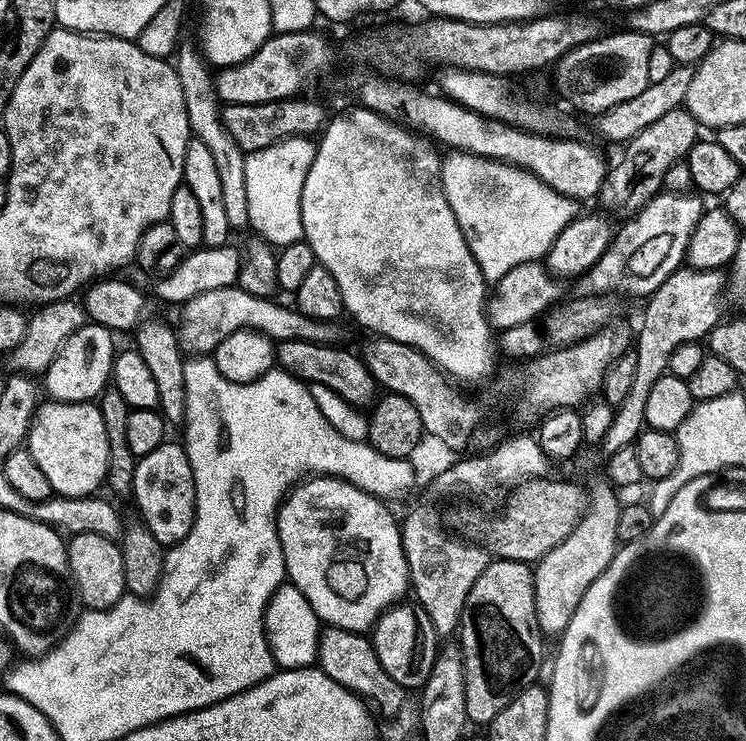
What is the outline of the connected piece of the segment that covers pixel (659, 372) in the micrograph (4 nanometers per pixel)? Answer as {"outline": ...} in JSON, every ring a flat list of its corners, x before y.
{"outline":[[681,266,678,270,674,270,674,274,670,274,670,278,666,278,666,282,662,282,662,286,658,286,658,290,654,290,651,296,647,297,645,304,648,305,644,308,640,332,638,328,638,333,634,338,634,351,638,362,638,367,634,370,634,383,630,385,630,394,626,394,626,402,619,404,613,411,612,425,602,443,608,452,633,443,640,435,645,427,646,398,649,396,654,382,658,382,658,378,662,378,668,372,670,354,674,354,674,350,678,350,678,346,682,346,682,342,703,341,712,331,712,327,720,323,722,319,720,307,724,304,724,288,726,292,726,276,723,271,717,269,698,270,697,268]]}

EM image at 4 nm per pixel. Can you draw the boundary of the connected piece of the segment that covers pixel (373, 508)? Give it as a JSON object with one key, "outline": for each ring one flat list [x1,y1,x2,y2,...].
{"outline":[[312,476,299,481,284,497,284,503,280,505,276,513,276,532,280,536,280,543,284,546,284,567,286,576,292,582,304,582,300,580,312,580,310,587,310,596,313,601,325,600,328,604,377,604,377,609,383,610,393,602,399,601,400,596,410,588,408,579,408,563,404,547,400,541,401,525,398,520,392,517,392,512,387,503,378,496,372,496,369,492,364,492,361,488,354,487,350,482,339,480,337,476]]}

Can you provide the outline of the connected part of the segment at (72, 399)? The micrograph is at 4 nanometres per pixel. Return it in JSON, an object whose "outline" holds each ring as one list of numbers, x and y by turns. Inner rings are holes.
{"outline":[[85,322,83,326,62,346,62,350,54,358,54,362,43,373,43,391,53,400,60,400,64,404,83,404,92,402,105,391,112,375,112,362,114,347,112,348,114,334,109,328,101,324],[44,380,44,384,43,384]]}

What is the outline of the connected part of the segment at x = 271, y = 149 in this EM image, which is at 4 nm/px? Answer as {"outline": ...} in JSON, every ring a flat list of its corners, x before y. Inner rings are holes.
{"outline":[[291,136,288,140,280,140,274,146,266,146,266,150,249,152,246,155,246,203,249,204,248,223,251,231,260,239,273,246,293,244,304,239,300,199,302,186,306,182,306,174,316,157,316,144,307,136]]}

